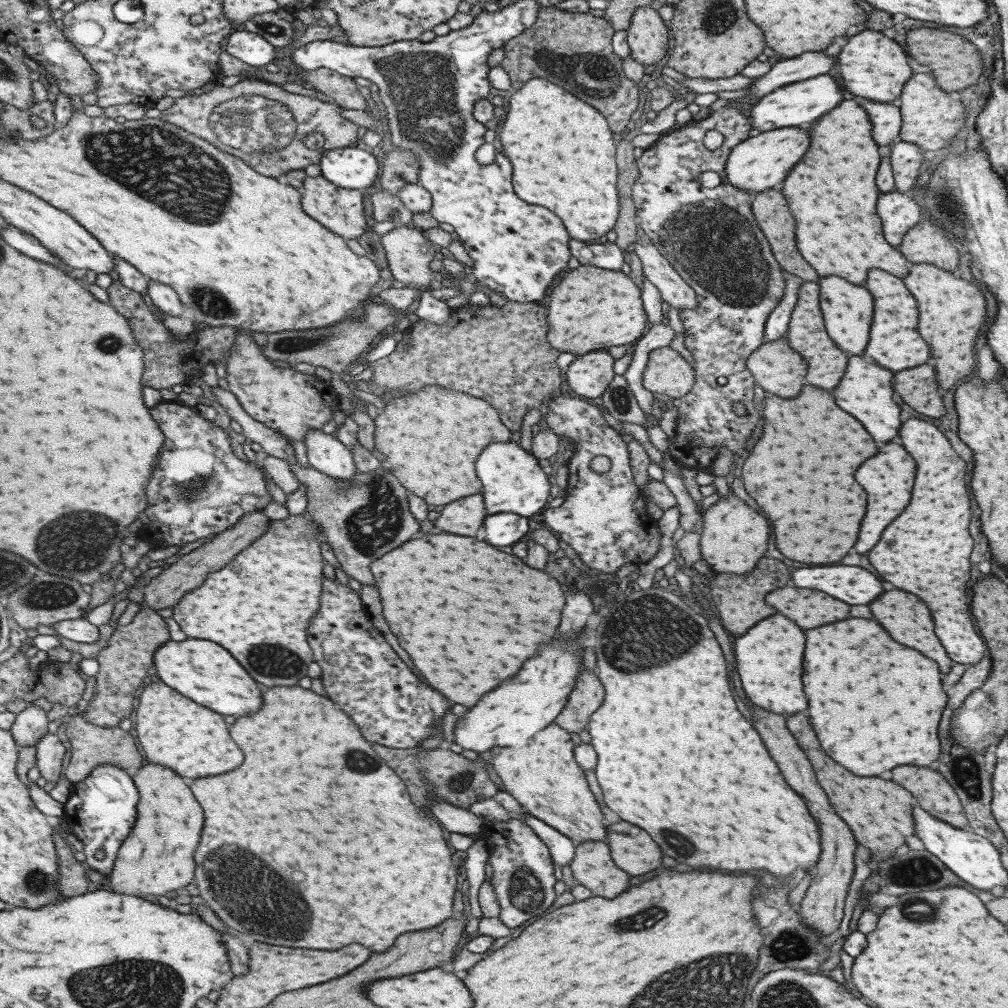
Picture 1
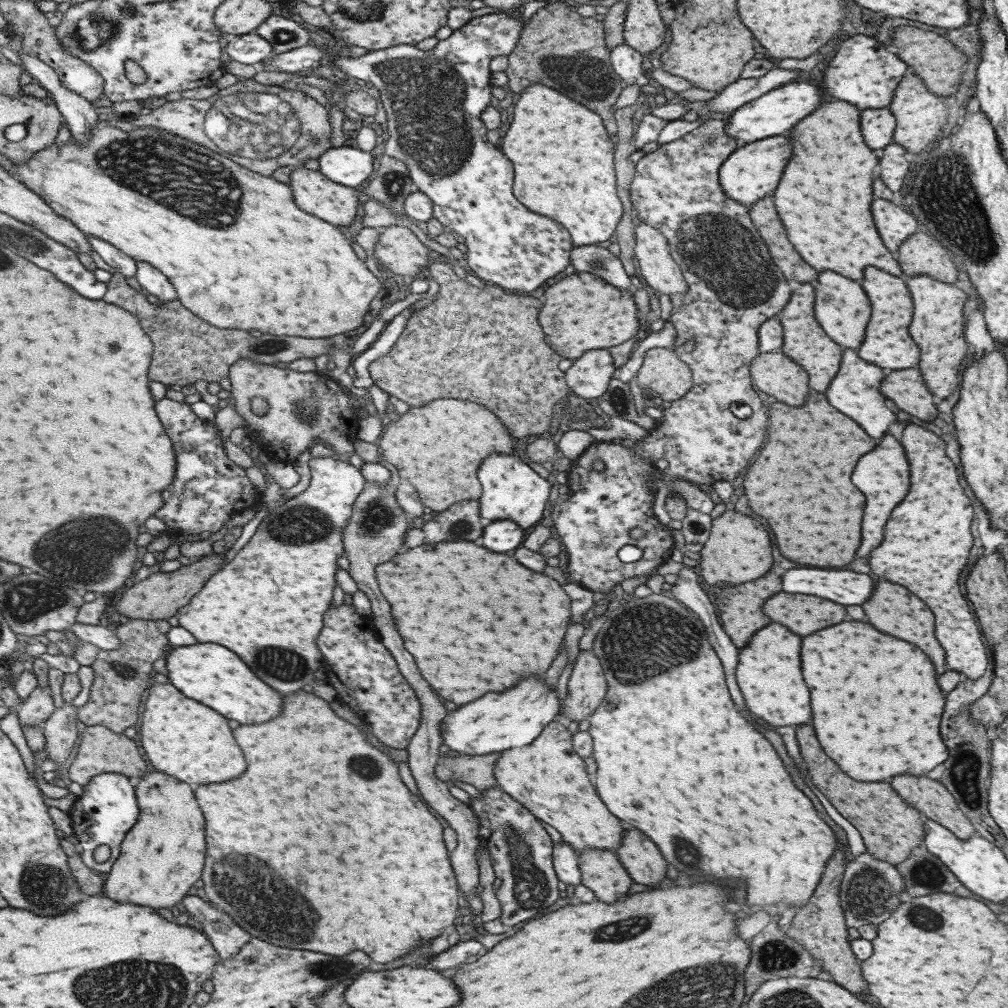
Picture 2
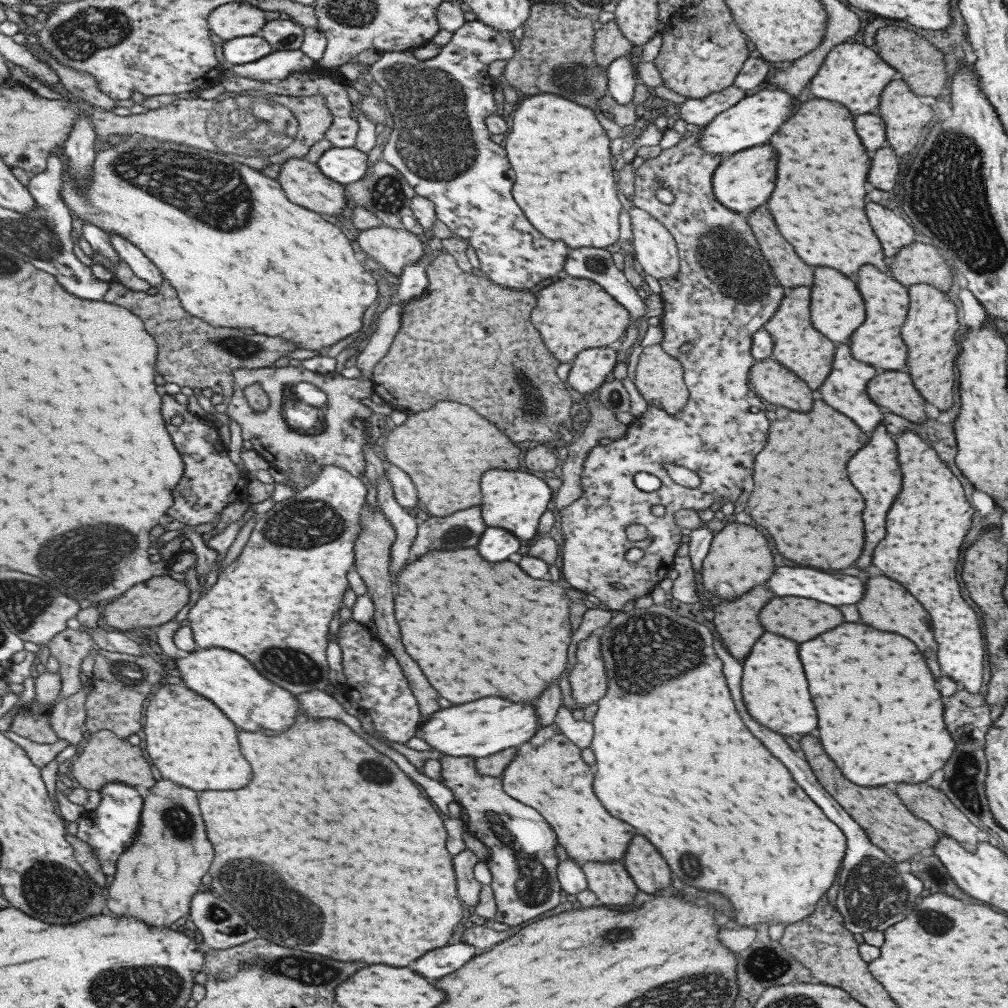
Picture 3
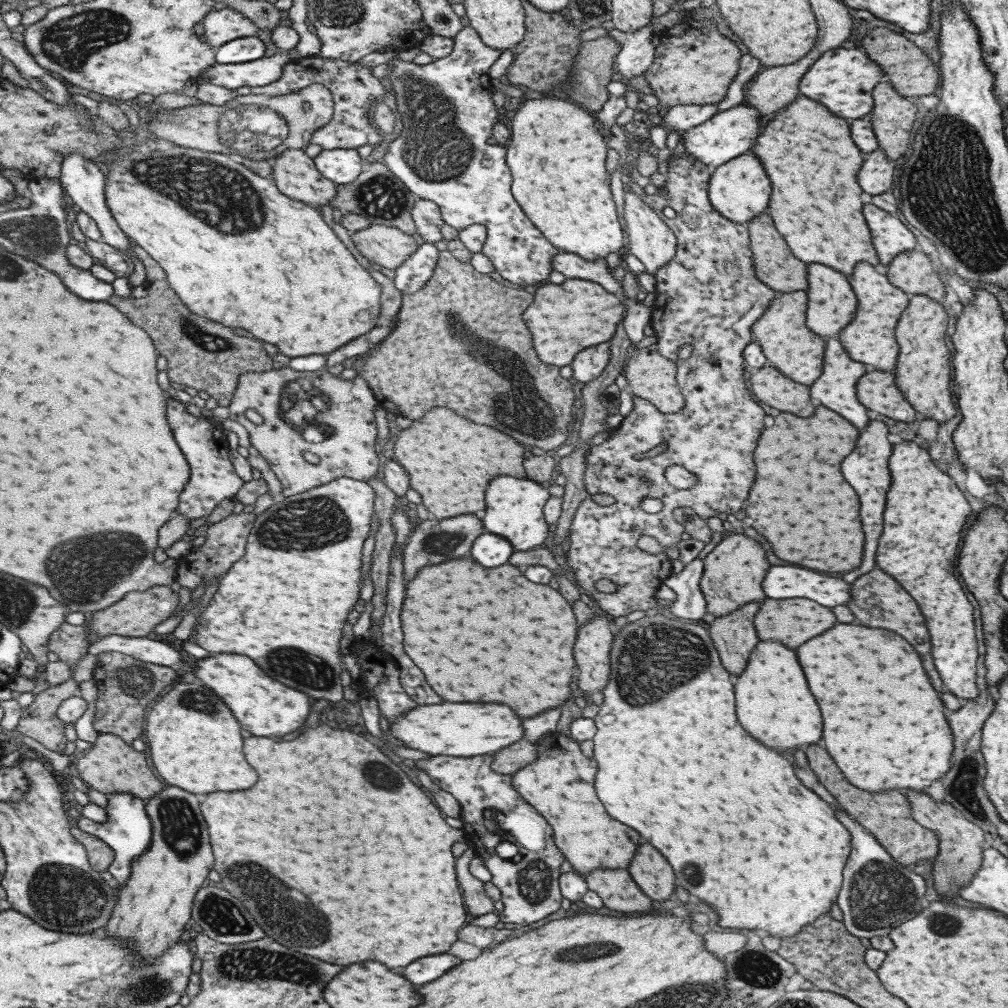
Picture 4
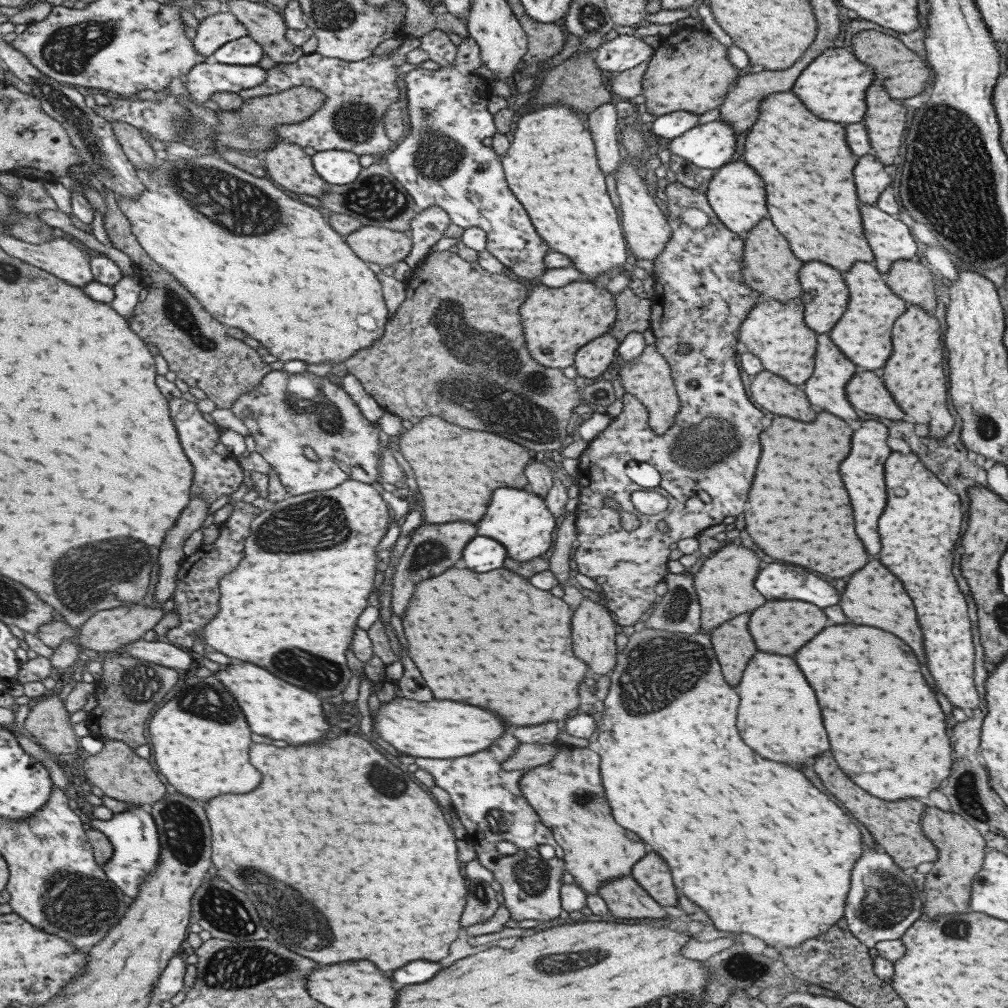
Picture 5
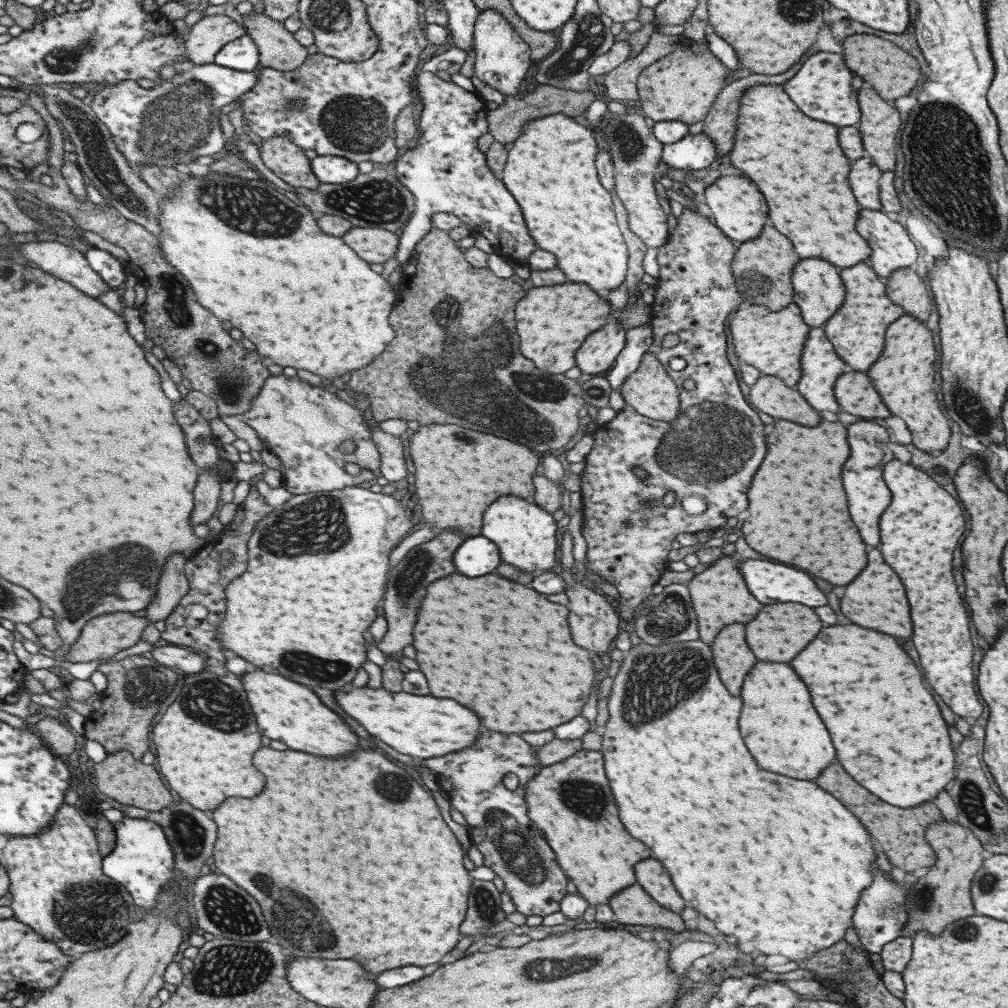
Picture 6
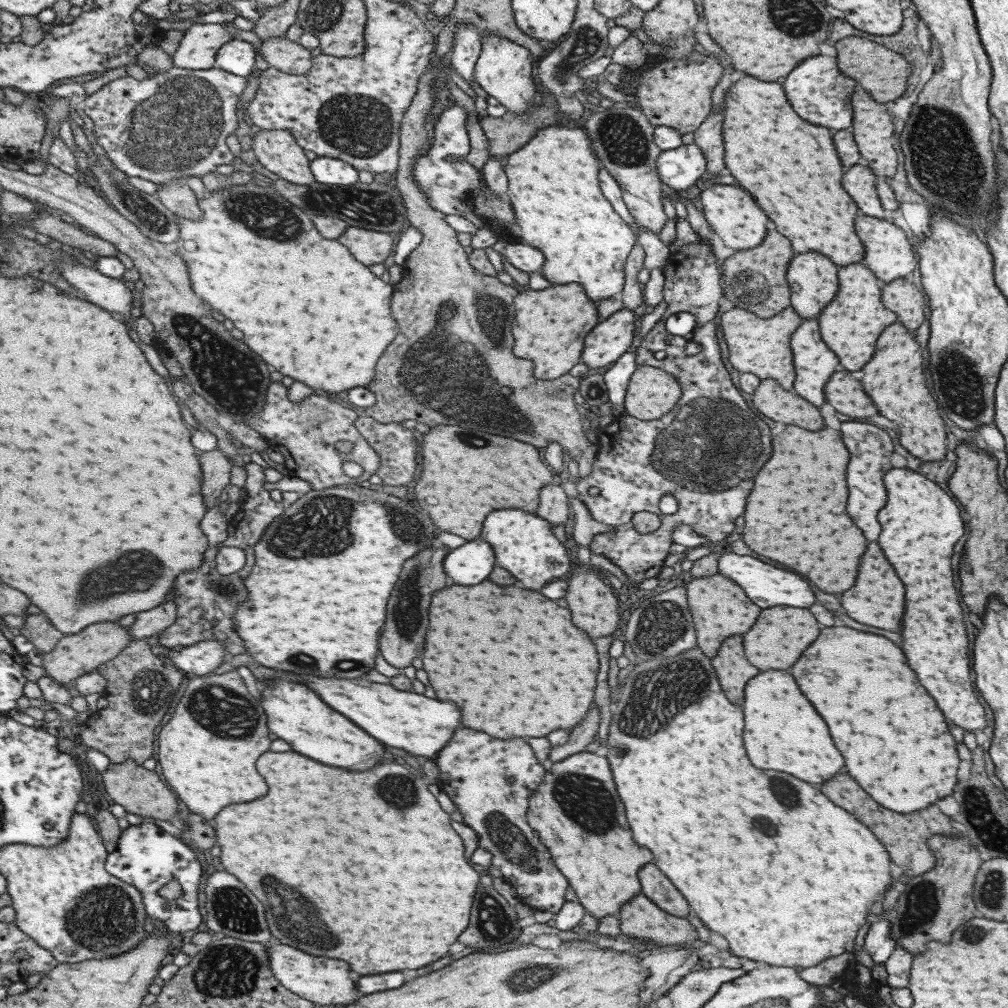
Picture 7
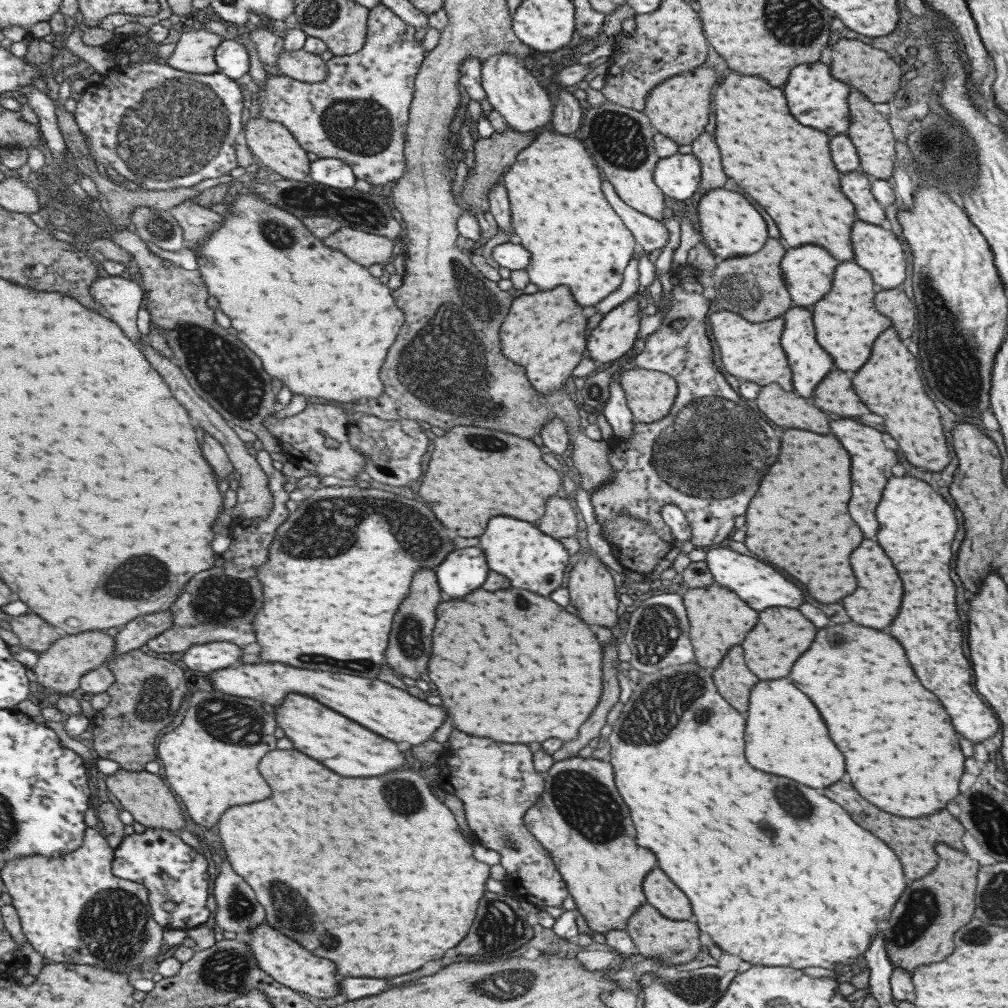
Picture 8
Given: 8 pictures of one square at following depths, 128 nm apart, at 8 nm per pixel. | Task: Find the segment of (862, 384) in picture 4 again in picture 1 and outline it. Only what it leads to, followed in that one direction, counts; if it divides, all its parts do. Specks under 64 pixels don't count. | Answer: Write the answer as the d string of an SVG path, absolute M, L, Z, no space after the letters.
M917 366L893 374L893 392L915 412L925 417L939 418L945 414L941 397L937 395L933 366Z

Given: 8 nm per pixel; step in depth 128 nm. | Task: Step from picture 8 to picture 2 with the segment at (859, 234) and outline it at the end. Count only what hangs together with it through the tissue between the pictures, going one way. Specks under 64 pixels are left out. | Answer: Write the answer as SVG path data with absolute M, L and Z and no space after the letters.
M873 200L871 202L871 216L875 228L879 232L881 242L889 252L895 252L898 246L913 232L920 229L915 216L887 200Z

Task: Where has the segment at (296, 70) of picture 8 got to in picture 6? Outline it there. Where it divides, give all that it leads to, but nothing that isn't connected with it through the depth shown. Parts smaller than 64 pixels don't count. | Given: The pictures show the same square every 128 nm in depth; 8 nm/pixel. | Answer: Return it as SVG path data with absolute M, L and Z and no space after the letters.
M246 12L242 17L244 34L252 38L258 51L258 66L273 68L279 71L296 70L307 58L306 47L301 46L293 37L292 33L285 30L283 23L275 22L267 18L263 12Z

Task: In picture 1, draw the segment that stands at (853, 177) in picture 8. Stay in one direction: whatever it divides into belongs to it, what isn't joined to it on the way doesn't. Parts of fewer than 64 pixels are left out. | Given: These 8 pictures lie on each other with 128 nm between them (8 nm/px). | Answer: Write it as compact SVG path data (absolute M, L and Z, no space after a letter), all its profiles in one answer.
M896 141L891 148L889 164L893 174L893 190L907 194L920 176L920 168L923 165L923 151L912 142Z

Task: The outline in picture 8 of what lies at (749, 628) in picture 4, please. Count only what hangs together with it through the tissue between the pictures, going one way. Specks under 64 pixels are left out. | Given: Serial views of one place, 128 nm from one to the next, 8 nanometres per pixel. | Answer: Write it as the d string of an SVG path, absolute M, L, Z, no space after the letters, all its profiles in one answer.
M733 646L711 674L717 692L739 712L747 710L747 698L757 678L745 668L739 646Z

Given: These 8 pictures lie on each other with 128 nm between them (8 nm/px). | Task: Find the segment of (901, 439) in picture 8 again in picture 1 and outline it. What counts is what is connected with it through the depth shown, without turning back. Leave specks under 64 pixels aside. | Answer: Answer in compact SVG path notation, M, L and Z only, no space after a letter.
M911 264L903 277L905 288L917 300L917 332L927 342L931 350L931 360L935 360L935 382L943 390L955 382L969 376L976 368L973 358L976 334L986 317L983 294L972 282L959 278L943 268L931 264Z

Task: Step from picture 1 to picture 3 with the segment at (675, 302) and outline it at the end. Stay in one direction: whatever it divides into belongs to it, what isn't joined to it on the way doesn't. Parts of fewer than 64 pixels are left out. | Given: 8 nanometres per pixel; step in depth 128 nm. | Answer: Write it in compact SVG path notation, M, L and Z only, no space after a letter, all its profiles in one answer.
M631 206L628 210L634 250L634 260L641 274L649 274L656 280L675 277L678 254L675 241L669 231L645 211Z

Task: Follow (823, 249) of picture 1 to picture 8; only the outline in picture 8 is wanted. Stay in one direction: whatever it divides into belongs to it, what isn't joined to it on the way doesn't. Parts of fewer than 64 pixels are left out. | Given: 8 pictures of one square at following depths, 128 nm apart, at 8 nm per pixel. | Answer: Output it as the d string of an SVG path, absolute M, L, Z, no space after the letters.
M733 74L725 76L711 94L713 118L715 118L715 144L721 152L721 166L729 180L739 184L739 188L751 196L775 222L779 236L787 246L795 248L801 244L819 244L823 246L835 260L851 258L849 230L855 216L851 202L839 190L839 172L833 168L827 136L813 128L803 128L795 120L791 120L781 90L769 86L759 76L743 76Z

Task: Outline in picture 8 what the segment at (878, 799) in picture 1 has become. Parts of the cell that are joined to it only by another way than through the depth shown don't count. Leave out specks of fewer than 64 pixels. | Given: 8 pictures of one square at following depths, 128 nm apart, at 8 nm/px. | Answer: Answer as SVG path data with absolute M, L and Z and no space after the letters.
M835 782L829 788L823 788L821 792L823 792L823 796L827 796L835 804L839 804L851 816L851 820L855 820L855 824L859 824L861 828L867 828L873 836L877 836L879 840L883 840L889 846L899 859L904 879L911 878L915 882L933 870L937 861L933 846L937 842L964 852L963 845L961 845L961 835L964 832L963 825L959 824L951 814L947 814L945 810L939 810L939 812L935 812L931 816L923 816L923 818L915 818L915 820L905 820L905 818L889 816L889 814L877 810L875 806L865 802L845 782Z

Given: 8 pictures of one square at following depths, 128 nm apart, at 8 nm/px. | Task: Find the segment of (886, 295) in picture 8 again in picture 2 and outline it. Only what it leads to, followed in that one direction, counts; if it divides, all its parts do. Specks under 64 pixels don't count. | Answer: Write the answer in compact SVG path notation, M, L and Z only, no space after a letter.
M919 229L898 246L897 264L901 268L902 277L927 274L939 282L950 284L957 277L957 269L950 254L927 232Z

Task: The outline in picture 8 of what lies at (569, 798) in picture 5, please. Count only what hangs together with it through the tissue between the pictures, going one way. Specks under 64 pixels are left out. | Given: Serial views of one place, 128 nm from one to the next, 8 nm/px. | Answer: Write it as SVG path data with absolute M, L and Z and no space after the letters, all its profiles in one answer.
M579 756L554 763L543 773L543 792L538 800L523 815L523 824L535 840L547 849L549 856L573 898L577 912L581 914L591 932L605 934L609 930L624 930L629 916L645 902L641 882L649 870L653 870L655 856L639 848L633 840L635 830L629 820L627 806L619 798L613 786L614 774L611 765L593 757Z

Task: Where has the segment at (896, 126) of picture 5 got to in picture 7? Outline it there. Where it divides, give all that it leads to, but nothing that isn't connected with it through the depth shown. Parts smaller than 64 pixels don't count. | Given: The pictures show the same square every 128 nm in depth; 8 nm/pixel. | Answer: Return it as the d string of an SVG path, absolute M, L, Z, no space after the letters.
M857 87L854 92L855 94L851 95L851 110L853 110L851 132L853 132L853 140L857 144L857 150L859 150L861 158L865 160L865 166L873 172L875 177L892 177L895 174L897 152L890 142L893 134L891 116L887 109L881 109L879 103L875 102L867 91Z

